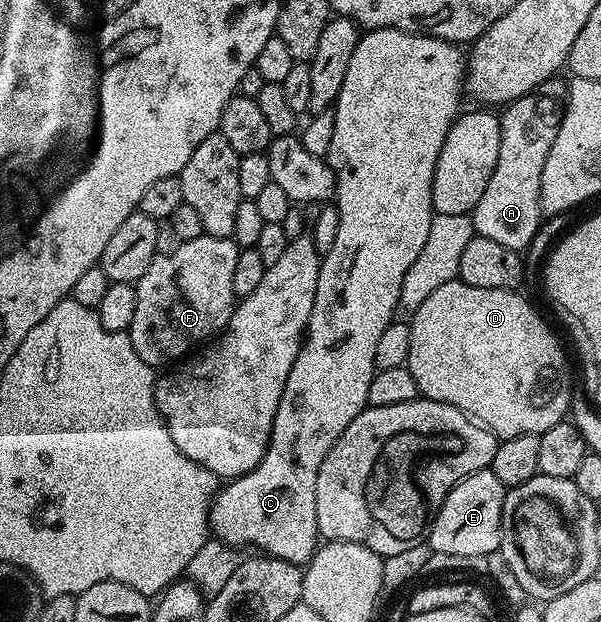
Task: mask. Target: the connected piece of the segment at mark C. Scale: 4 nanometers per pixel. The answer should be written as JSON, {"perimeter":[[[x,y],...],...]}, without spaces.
{"perimeter":[[[378,27],[375,31],[360,34],[357,49],[353,49],[353,57],[349,60],[349,70],[345,73],[345,81],[341,81],[341,93],[335,99],[333,110],[333,141],[329,152],[330,170],[336,177],[334,206],[339,209],[339,232],[333,240],[333,249],[329,249],[319,264],[317,277],[317,293],[313,301],[313,313],[307,322],[307,333],[301,349],[297,353],[297,361],[293,361],[293,369],[289,369],[289,381],[285,381],[285,393],[281,393],[281,405],[277,405],[277,417],[273,417],[271,441],[267,452],[261,461],[247,475],[239,475],[236,479],[224,482],[215,492],[211,501],[209,516],[209,531],[216,540],[230,548],[242,549],[248,543],[251,547],[260,547],[263,553],[289,553],[292,563],[306,564],[317,550],[321,536],[317,529],[317,473],[321,469],[321,461],[329,453],[329,449],[345,433],[345,429],[353,421],[353,417],[361,414],[368,406],[369,381],[377,370],[377,341],[381,333],[396,318],[395,311],[400,310],[401,281],[405,281],[405,273],[409,273],[409,265],[417,261],[421,248],[429,237],[429,225],[433,208],[431,194],[433,193],[433,173],[437,165],[437,157],[441,153],[441,145],[445,145],[445,137],[455,120],[461,114],[459,102],[465,99],[465,51],[462,46],[438,39],[432,35],[414,35],[412,31],[402,31],[392,27]]]}

